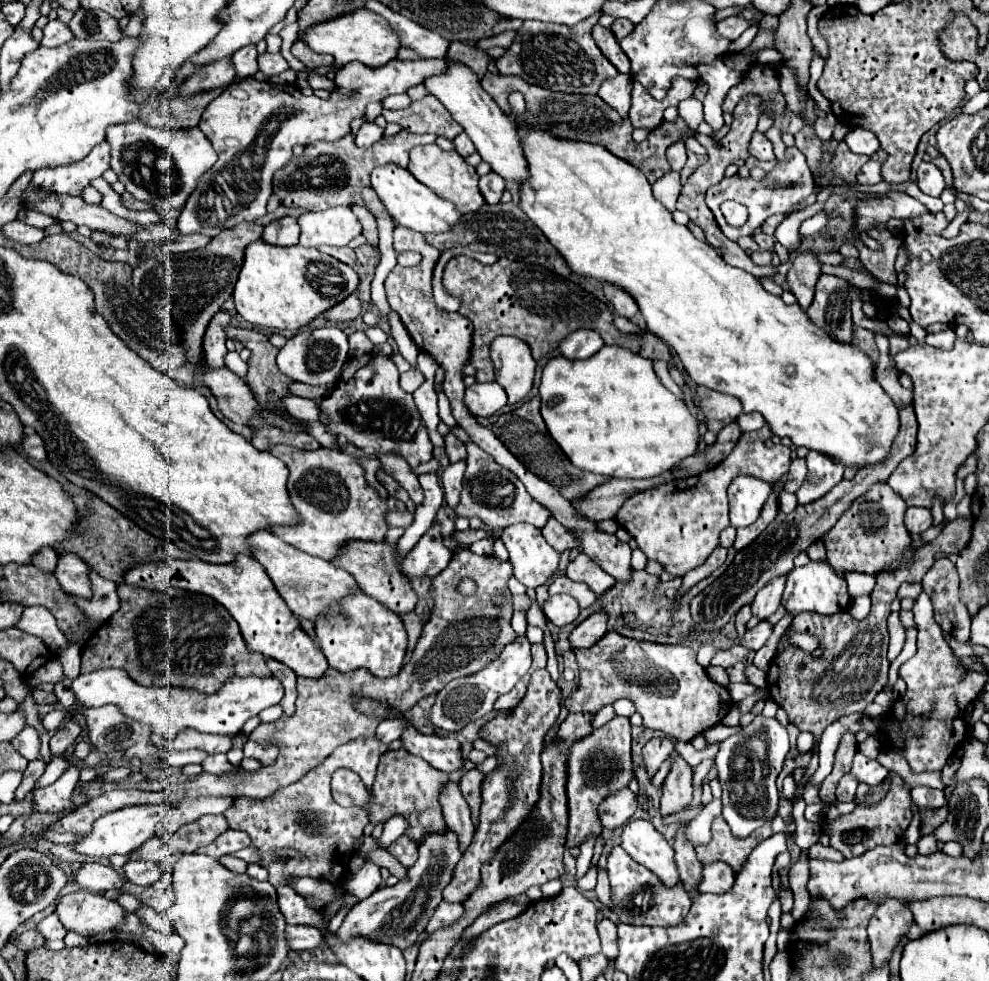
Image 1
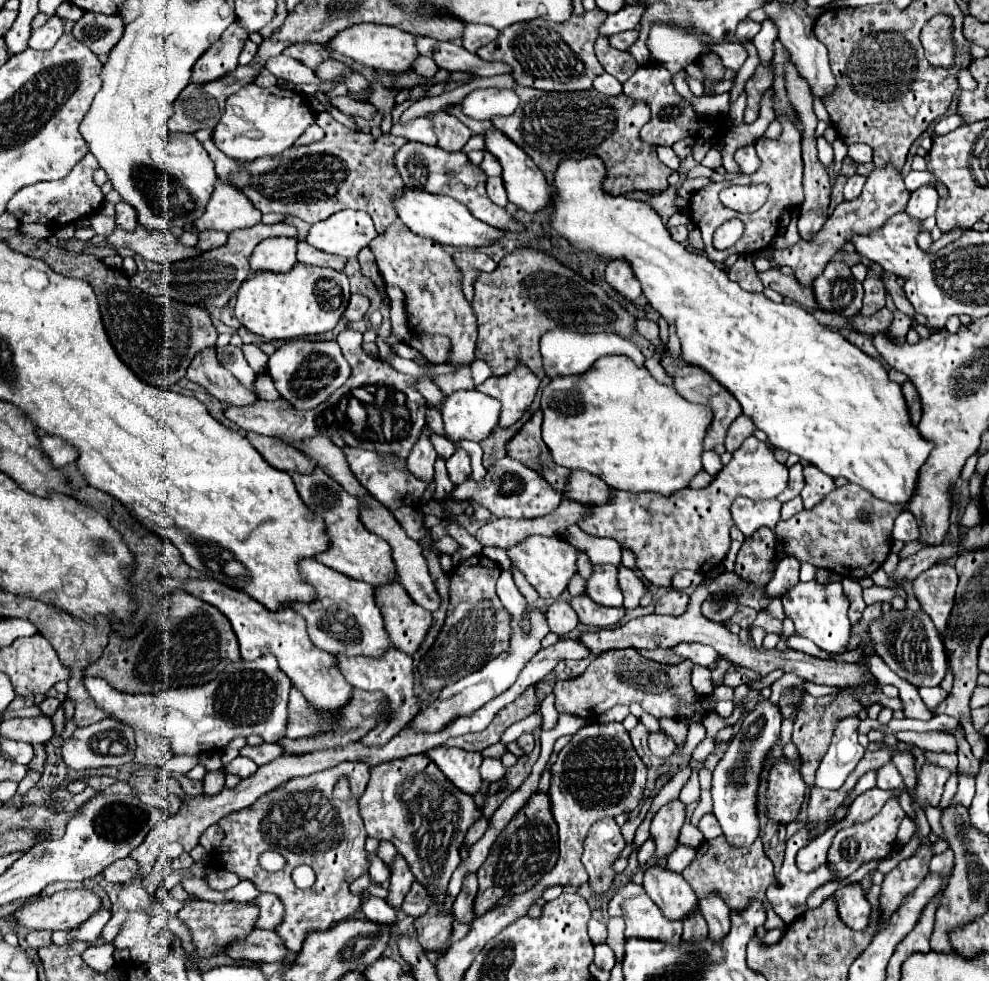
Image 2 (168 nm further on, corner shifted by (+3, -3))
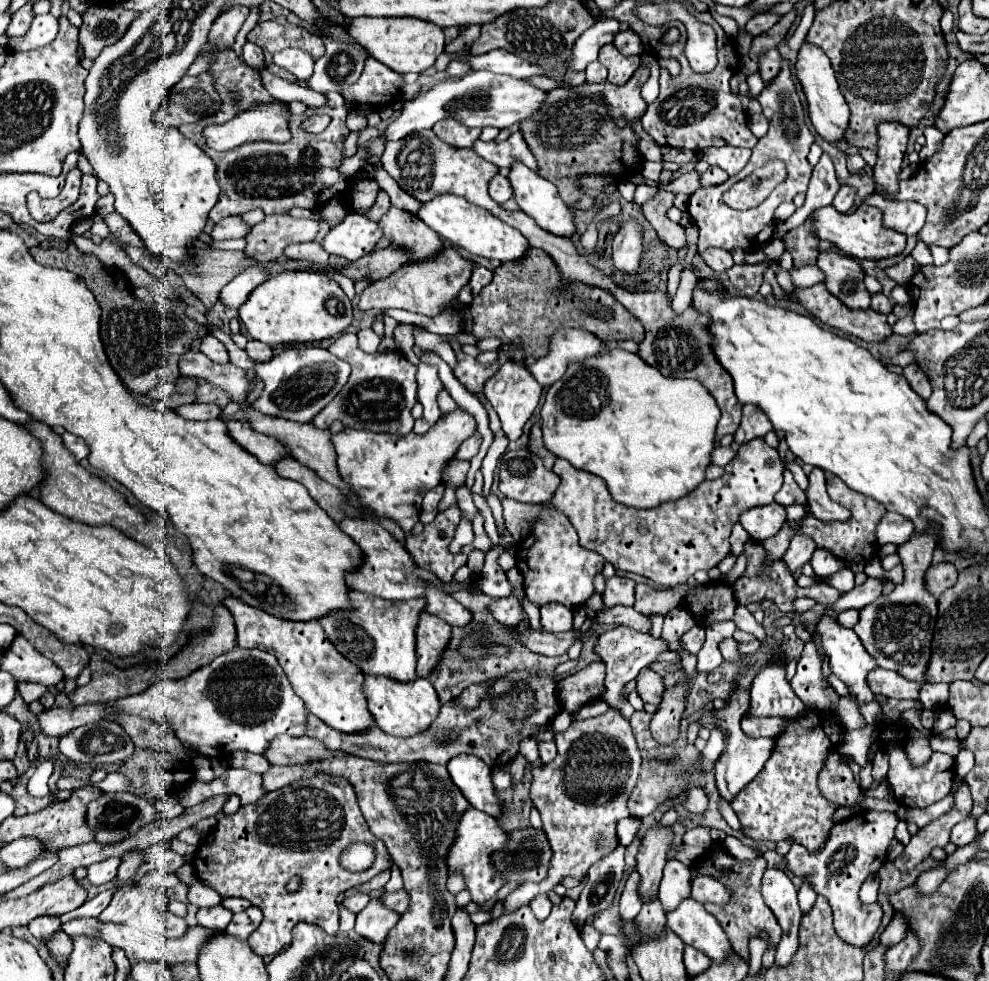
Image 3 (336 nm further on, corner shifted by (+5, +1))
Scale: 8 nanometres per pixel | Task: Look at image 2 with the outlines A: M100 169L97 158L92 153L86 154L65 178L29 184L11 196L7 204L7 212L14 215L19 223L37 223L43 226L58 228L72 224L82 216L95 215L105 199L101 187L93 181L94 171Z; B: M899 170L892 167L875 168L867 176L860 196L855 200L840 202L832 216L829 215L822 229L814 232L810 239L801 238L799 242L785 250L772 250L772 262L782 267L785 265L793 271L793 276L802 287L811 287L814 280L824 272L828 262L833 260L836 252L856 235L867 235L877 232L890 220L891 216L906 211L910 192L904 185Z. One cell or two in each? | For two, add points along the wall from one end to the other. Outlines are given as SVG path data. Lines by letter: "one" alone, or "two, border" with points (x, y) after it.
A: one
B: one

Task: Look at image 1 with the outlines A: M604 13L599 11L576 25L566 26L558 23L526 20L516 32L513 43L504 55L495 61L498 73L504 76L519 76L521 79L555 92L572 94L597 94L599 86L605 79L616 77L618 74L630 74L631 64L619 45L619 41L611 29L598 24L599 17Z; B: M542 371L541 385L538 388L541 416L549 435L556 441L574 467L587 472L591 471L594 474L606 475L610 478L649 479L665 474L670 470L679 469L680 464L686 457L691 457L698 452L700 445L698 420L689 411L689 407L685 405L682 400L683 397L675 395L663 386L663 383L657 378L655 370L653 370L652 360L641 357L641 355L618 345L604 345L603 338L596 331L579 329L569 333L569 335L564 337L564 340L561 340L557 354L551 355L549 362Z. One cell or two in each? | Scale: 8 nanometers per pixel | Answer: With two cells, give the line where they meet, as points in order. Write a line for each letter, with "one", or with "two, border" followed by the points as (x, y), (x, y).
A: two, border (598, 24), (591, 30), (592, 38), (600, 52), (619, 73)
B: two, border (604, 346), (587, 358), (580, 360), (571, 360), (556, 354)

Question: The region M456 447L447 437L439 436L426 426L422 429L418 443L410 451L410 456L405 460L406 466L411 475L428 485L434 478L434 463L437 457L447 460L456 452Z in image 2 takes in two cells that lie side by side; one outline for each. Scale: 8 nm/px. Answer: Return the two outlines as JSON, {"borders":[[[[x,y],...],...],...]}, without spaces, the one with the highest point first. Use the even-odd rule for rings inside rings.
{"borders":[[[[428,426],[422,429],[418,443],[414,445],[414,448],[410,451],[410,456],[405,460],[411,475],[414,475],[415,478],[418,478],[418,481],[426,485],[433,481],[435,474],[434,463],[439,457],[429,440],[431,431]]],[[[431,431],[431,435],[429,435],[429,440],[434,446],[434,449],[438,453],[439,457],[442,459],[447,460],[452,456],[452,453],[456,452],[457,445],[449,441],[445,436],[439,436],[439,434],[434,433]]]]}

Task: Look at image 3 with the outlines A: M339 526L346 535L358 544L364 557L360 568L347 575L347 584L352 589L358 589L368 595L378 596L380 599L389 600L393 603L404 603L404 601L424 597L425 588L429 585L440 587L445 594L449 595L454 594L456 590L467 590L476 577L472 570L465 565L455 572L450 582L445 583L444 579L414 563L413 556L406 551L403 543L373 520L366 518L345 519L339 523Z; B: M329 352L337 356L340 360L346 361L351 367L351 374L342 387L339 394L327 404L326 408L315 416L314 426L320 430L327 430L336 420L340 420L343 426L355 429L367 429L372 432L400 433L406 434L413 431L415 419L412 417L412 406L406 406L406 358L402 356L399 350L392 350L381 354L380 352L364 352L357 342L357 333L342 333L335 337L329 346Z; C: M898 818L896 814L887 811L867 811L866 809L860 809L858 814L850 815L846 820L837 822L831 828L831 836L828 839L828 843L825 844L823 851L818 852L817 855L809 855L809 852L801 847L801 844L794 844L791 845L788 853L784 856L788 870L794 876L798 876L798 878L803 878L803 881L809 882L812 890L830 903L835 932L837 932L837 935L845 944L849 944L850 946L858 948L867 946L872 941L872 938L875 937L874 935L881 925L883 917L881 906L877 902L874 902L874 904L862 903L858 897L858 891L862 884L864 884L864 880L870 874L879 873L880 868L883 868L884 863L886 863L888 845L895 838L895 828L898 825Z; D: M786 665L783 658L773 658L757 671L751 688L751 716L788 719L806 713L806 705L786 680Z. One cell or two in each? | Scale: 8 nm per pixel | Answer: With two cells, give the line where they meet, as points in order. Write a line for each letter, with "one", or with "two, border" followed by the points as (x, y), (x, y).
A: one
B: one
C: one
D: one

